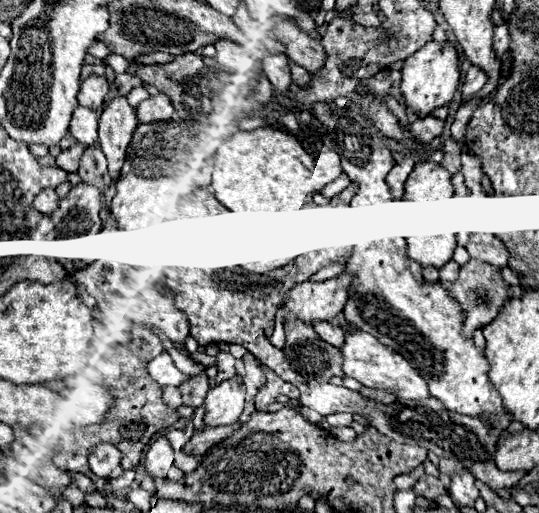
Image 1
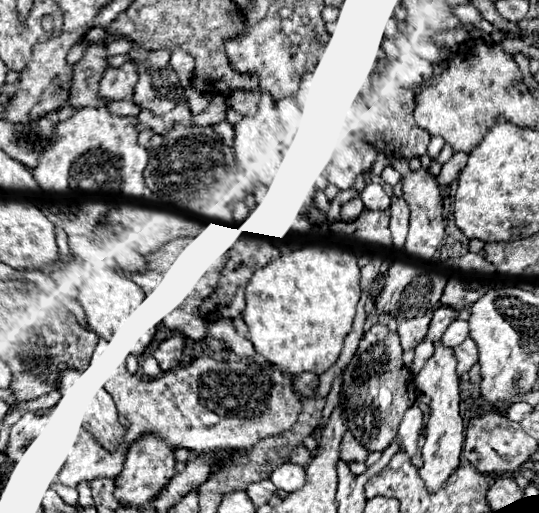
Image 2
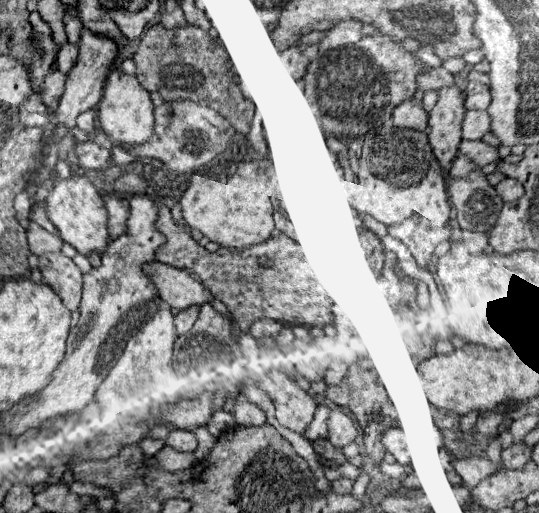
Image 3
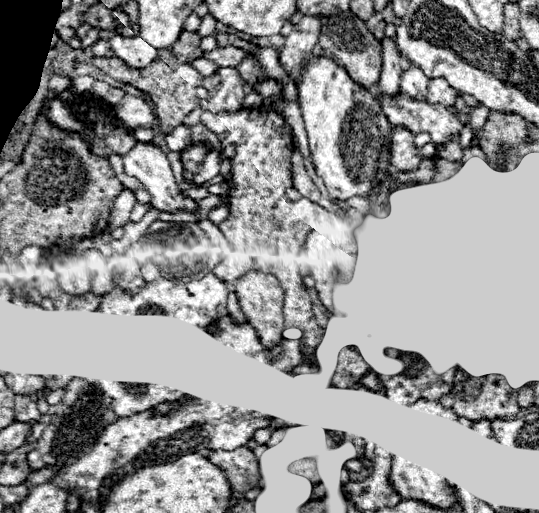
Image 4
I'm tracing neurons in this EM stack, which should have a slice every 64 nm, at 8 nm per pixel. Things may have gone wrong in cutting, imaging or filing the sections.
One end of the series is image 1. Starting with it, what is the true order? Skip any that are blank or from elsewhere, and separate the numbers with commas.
1, 3, 4, 2

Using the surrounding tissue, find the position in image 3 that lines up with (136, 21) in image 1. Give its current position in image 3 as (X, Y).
(447, 20)

